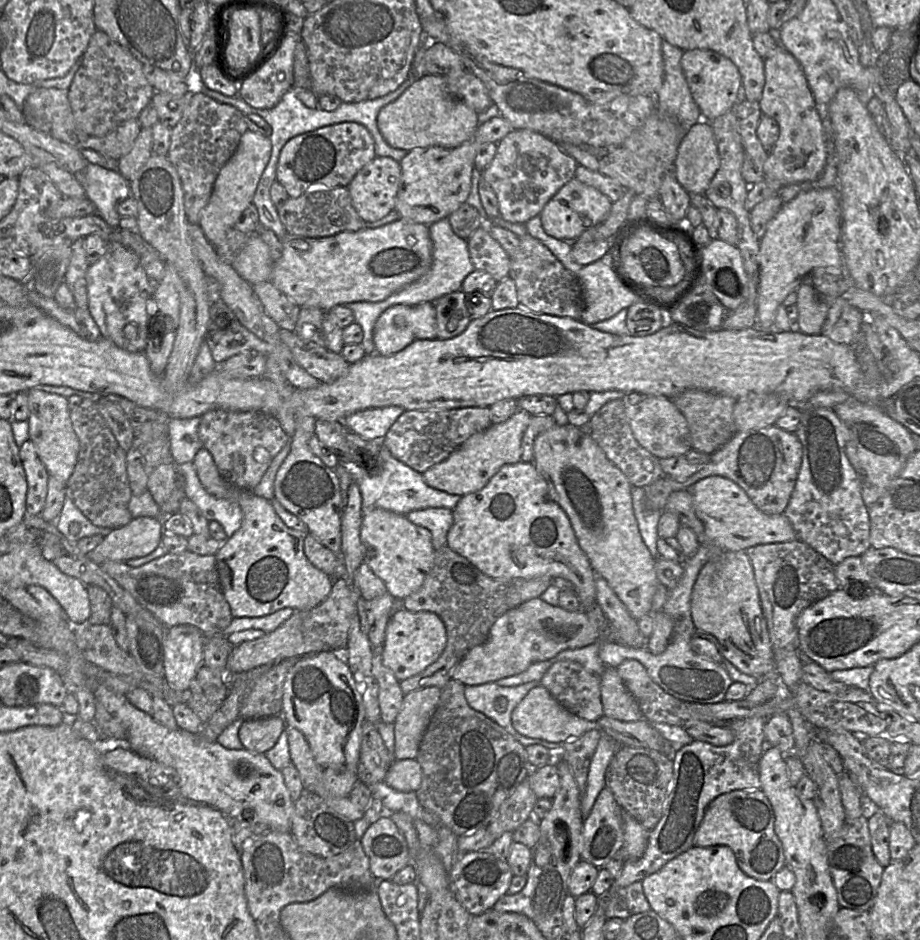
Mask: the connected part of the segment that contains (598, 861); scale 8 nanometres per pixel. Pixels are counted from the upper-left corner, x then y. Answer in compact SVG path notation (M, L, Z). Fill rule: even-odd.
M604 787L584 819L581 860L600 869L621 850L624 842L622 813L612 792Z

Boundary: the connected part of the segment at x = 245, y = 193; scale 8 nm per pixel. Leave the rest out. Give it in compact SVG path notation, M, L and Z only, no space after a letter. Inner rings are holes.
M247 130L241 136L232 157L218 173L209 202L201 212L199 223L207 240L214 247L223 242L227 231L235 226L243 211L252 203L259 179L269 161L271 147L269 137Z

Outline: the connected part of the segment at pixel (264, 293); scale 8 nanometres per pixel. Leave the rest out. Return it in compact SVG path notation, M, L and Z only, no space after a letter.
M269 280L252 285L265 313L274 320L280 329L294 331L300 307L291 302Z

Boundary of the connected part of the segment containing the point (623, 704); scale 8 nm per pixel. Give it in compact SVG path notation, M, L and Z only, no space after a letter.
M605 667L600 674L601 702L605 716L621 721L639 721L643 719L643 714L639 704L625 686L616 668Z

